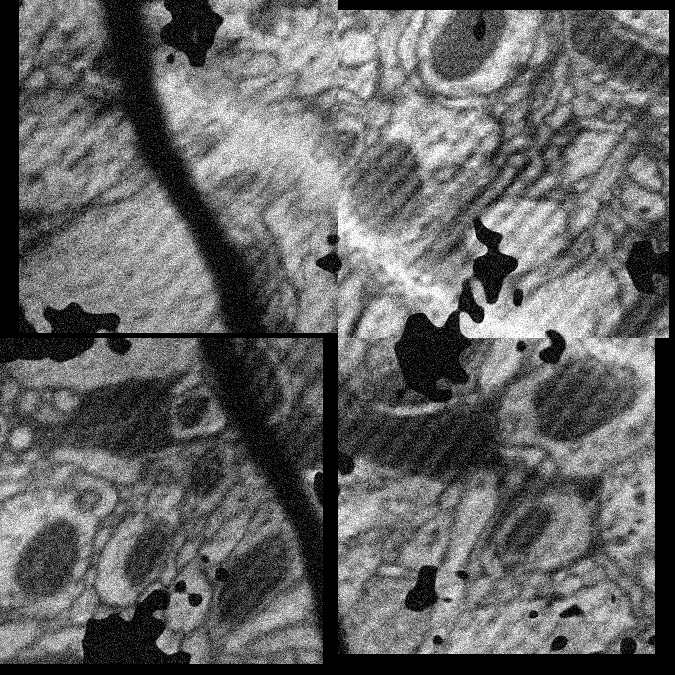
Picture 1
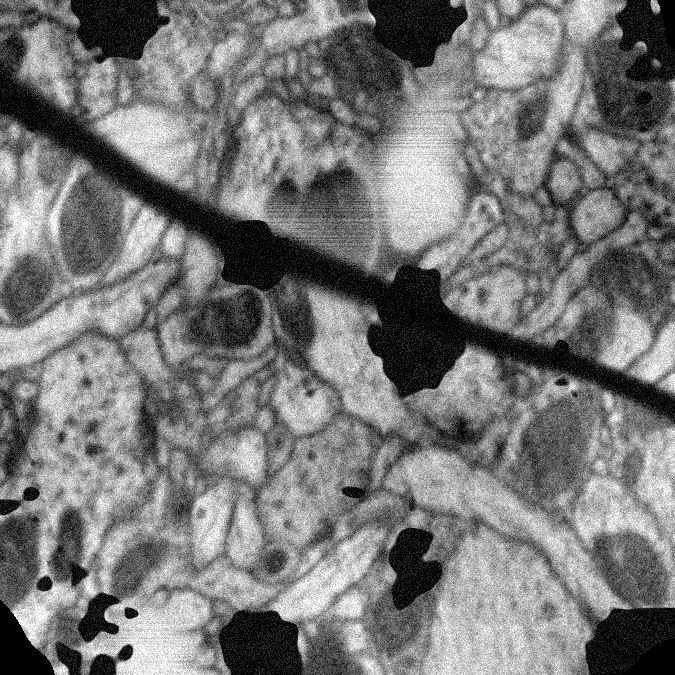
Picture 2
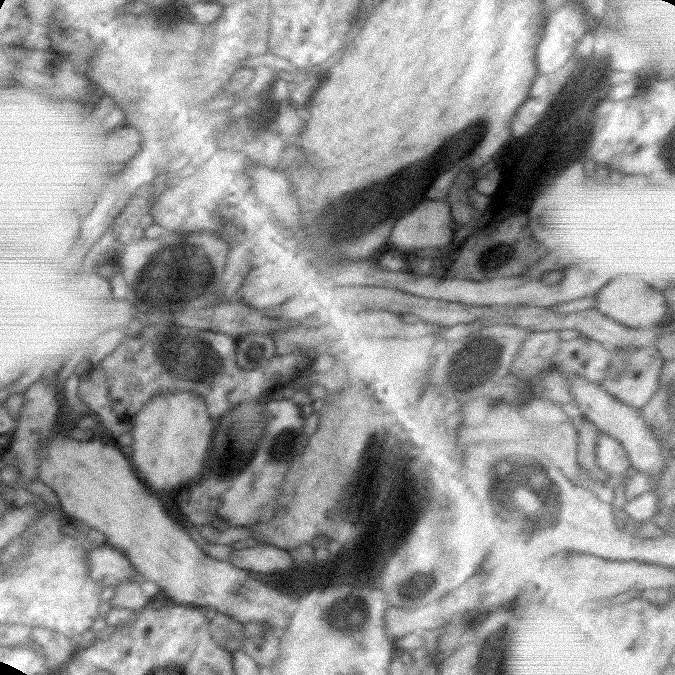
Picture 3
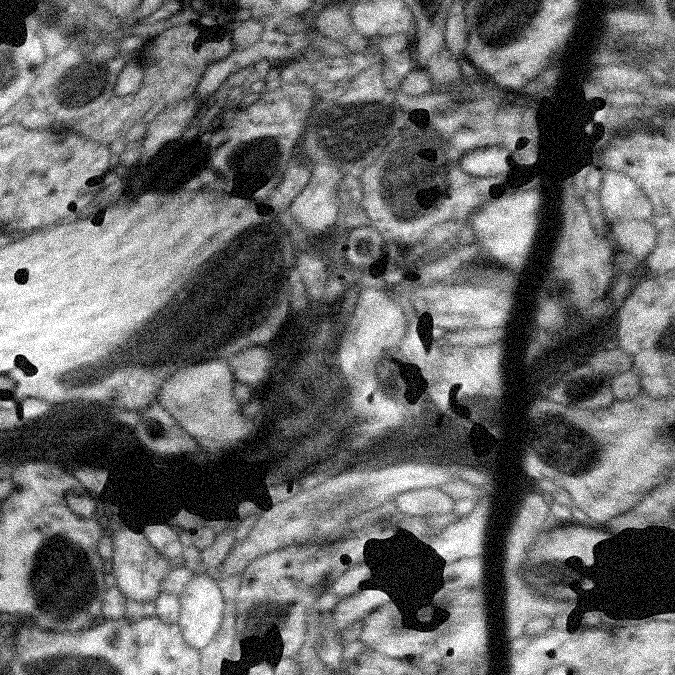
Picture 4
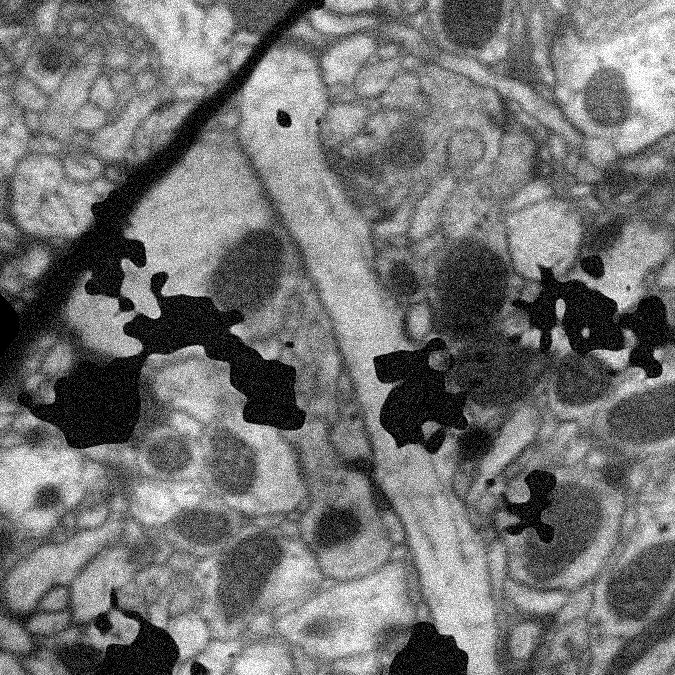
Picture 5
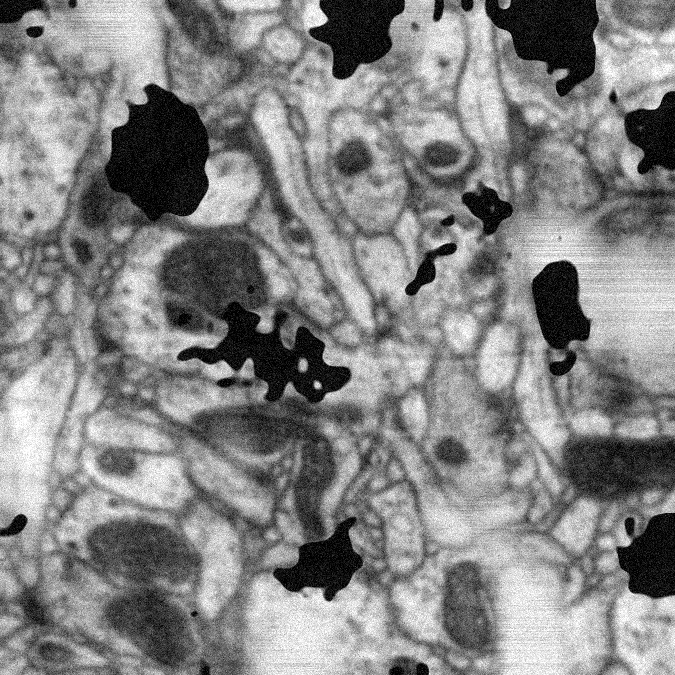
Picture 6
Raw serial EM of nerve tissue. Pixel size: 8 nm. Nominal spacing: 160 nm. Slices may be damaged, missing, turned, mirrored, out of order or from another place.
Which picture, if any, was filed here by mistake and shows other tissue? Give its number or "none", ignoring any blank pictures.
none

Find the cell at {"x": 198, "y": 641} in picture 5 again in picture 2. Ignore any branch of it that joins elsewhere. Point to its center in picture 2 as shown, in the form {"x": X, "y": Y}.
{"x": 185, "y": 610}

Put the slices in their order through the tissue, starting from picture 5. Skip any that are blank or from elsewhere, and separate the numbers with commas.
5, 1, 4, 3, 6, 2

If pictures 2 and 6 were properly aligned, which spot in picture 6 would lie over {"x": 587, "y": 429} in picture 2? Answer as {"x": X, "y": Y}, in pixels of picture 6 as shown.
{"x": 553, "y": 140}

